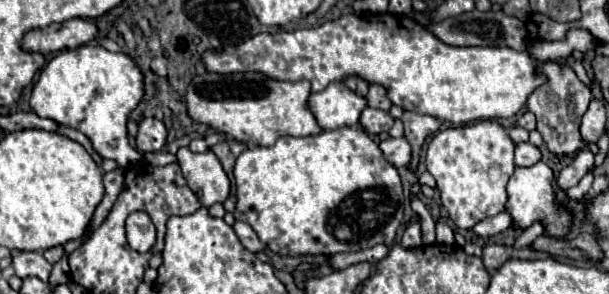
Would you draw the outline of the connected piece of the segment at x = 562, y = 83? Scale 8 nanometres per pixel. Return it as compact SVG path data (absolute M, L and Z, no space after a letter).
M546 63L544 73L548 77L548 83L544 83L540 89L534 91L534 95L528 101L528 109L536 115L538 119L538 133L542 135L544 143L548 145L548 149L556 155L572 155L578 149L590 147L582 137L580 137L580 121L582 115L588 111L588 105L592 101L592 93L590 89L576 77L576 73L572 69L562 69L556 63Z

